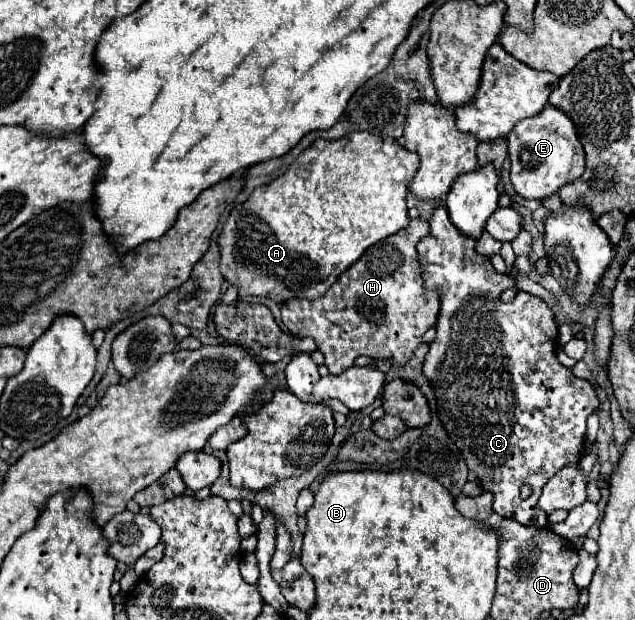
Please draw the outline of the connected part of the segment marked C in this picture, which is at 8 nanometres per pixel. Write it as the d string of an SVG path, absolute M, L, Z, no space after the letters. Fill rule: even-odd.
M445 206L435 208L431 220L431 232L417 244L419 262L423 270L425 290L437 292L441 310L437 316L437 336L429 344L429 352L425 356L423 374L429 378L431 388L435 390L437 400L437 416L447 430L453 444L461 450L469 470L473 470L483 486L483 490L493 494L493 510L499 516L507 516L517 520L519 524L545 528L549 524L547 514L535 506L541 486L547 484L561 468L575 466L585 448L585 424L589 414L599 406L599 398L595 388L581 378L575 378L573 372L559 364L555 348L557 348L557 324L551 308L537 296L517 290L515 300L509 304L489 302L489 318L493 316L495 338L481 338L477 330L481 328L481 318L467 316L465 306L473 298L499 298L503 290L515 288L515 278L509 274L499 274L489 258L483 258L475 250L475 242L471 238L463 238L459 230L451 226L447 218ZM521 486L529 486L533 490L531 500L523 500L519 496Z

